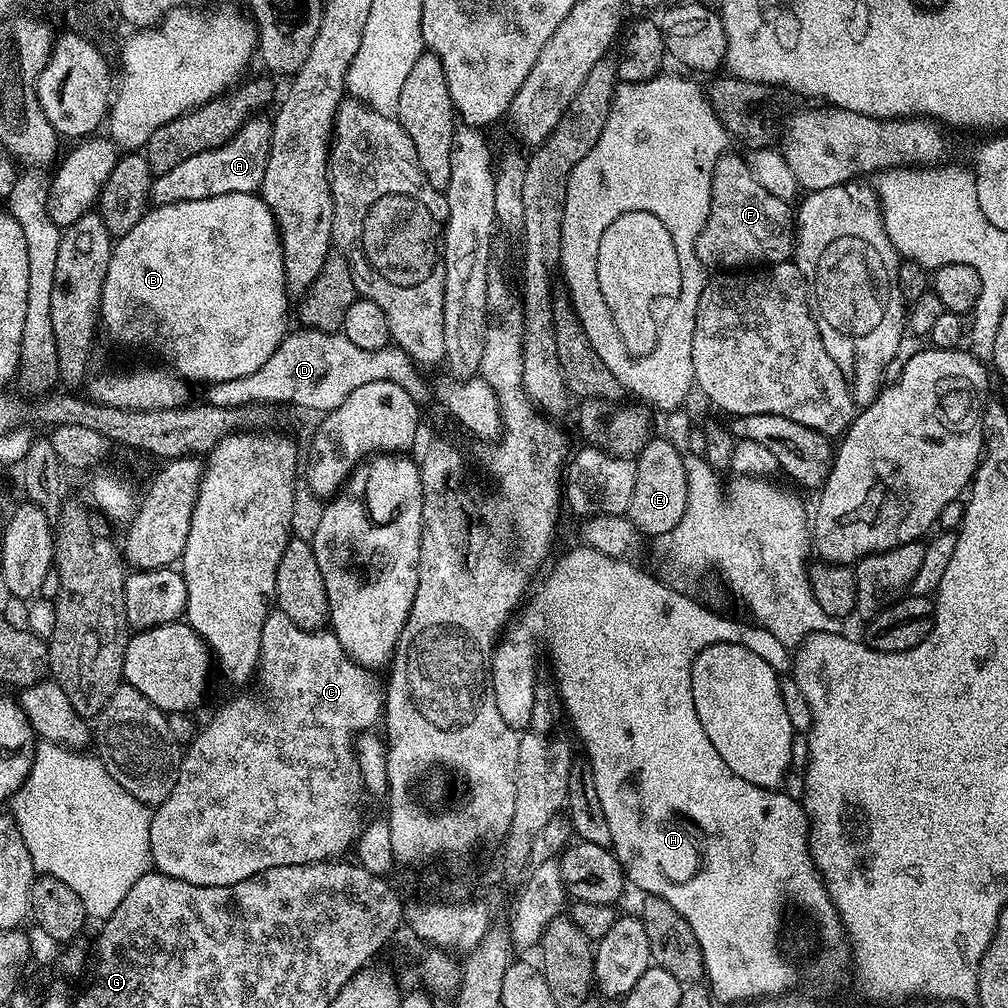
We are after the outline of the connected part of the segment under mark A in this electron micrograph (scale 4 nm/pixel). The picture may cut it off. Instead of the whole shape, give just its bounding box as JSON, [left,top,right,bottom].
[151,118,272,206]

